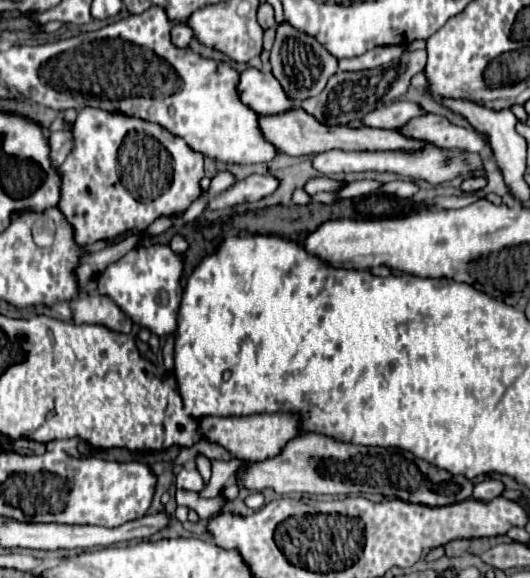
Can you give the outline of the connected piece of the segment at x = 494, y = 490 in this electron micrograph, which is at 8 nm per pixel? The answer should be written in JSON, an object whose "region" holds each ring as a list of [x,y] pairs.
{"region":[[[485,479],[481,483],[477,483],[473,487],[473,499],[479,499],[479,501],[491,501],[495,497],[499,497],[503,493],[503,483],[497,481],[497,479]]]}

